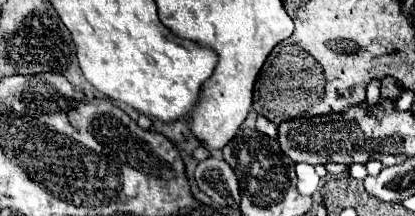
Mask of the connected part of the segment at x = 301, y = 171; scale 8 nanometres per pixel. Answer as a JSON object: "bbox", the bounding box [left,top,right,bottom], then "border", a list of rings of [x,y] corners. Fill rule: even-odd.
{"bbox":[295,164,330,196],"border":[[[297,164],[295,166],[295,172],[297,172],[297,190],[301,190],[301,194],[305,196],[313,196],[315,192],[319,191],[323,184],[326,182],[330,176],[319,177],[315,170],[315,166],[311,164]]]}

